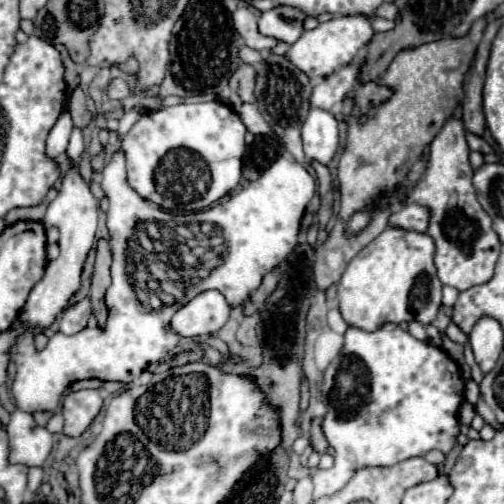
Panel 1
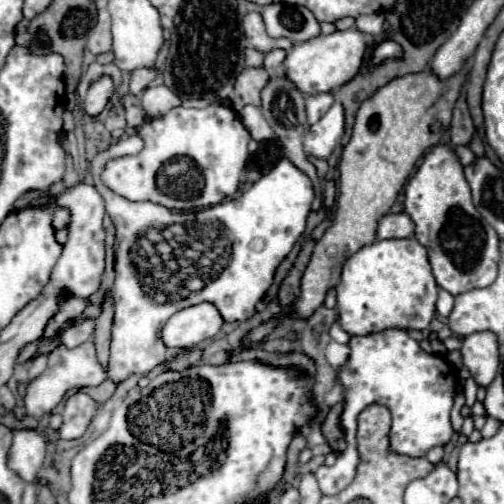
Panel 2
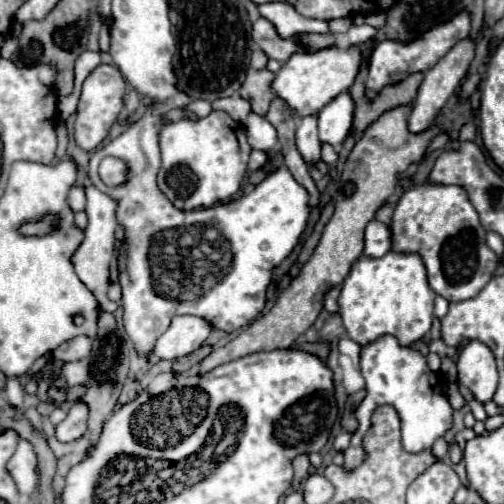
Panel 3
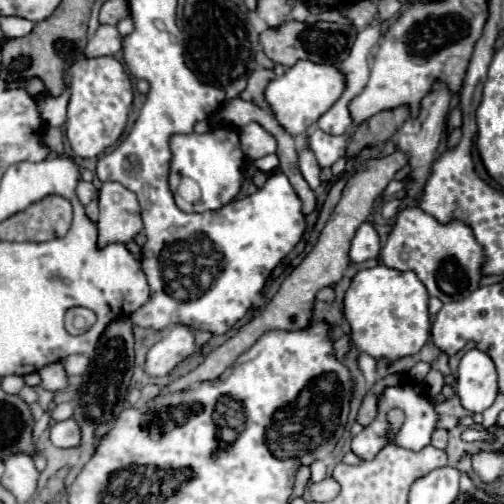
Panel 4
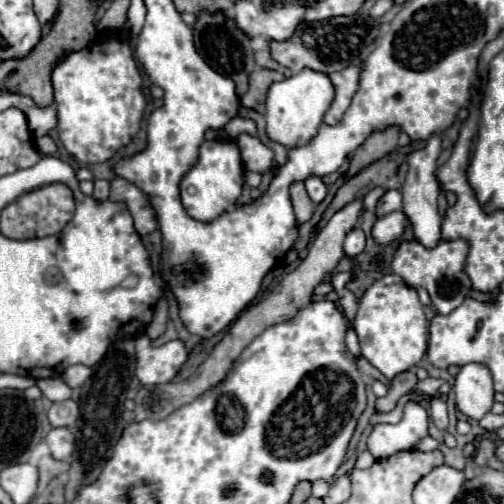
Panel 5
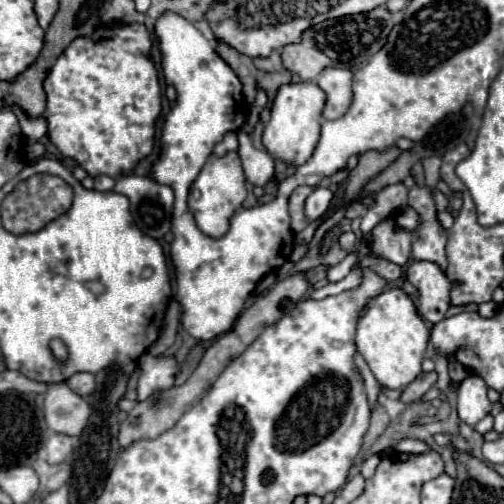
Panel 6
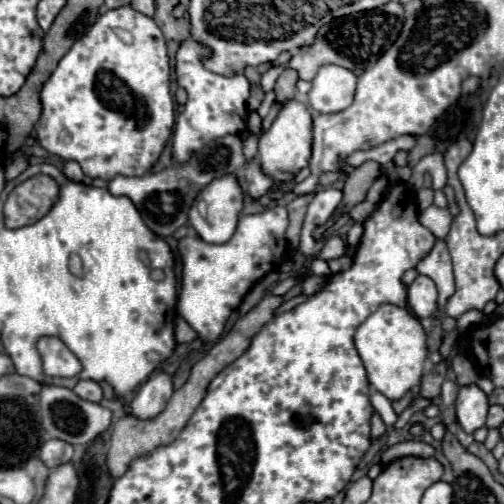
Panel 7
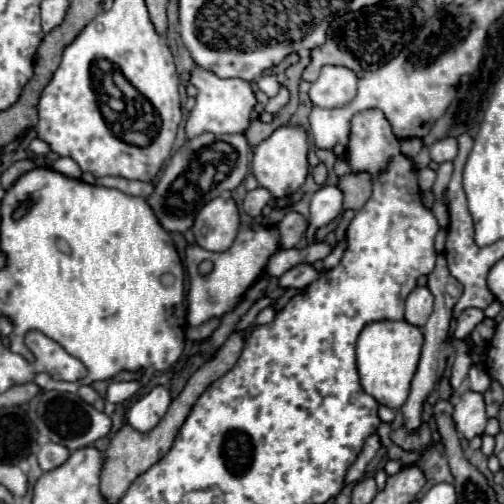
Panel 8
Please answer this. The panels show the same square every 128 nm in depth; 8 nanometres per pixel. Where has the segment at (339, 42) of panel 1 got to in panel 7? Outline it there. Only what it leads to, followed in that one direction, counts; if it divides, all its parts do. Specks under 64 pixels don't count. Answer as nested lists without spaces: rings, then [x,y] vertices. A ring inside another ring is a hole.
[[[292,100],[282,106],[270,130],[260,136],[258,162],[262,172],[270,176],[274,182],[290,182],[304,166],[308,166],[310,150],[312,150],[312,116],[310,116],[308,104]]]

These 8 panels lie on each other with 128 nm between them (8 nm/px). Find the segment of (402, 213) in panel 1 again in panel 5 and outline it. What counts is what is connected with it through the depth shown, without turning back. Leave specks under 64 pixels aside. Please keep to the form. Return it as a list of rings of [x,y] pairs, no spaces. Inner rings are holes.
[[[354,228],[346,236],[346,240],[344,240],[344,252],[346,252],[346,256],[360,254],[364,250],[364,246],[366,246],[366,236],[364,236],[364,232],[360,228]]]

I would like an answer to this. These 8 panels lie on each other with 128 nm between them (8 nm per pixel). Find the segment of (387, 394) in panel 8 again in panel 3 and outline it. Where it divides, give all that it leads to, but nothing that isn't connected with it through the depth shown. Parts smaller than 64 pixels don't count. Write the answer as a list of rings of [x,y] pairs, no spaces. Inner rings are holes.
[[[386,252],[376,260],[360,256],[356,264],[352,264],[352,270],[342,284],[338,306],[348,338],[360,346],[386,334],[398,338],[402,346],[412,346],[416,340],[422,340],[432,326],[434,298],[436,294],[428,286],[426,268],[420,256]]]

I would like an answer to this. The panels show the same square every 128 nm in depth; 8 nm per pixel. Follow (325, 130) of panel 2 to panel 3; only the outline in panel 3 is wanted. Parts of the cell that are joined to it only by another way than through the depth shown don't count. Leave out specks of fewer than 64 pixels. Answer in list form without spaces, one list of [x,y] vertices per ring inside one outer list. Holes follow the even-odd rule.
[[[342,92],[318,112],[318,134],[322,142],[342,146],[352,128],[354,106],[350,92]]]

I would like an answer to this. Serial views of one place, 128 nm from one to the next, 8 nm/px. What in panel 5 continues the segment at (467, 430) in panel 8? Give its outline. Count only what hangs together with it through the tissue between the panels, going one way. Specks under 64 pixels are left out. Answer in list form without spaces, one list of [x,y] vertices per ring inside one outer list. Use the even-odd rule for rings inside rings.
[[[466,364],[460,368],[454,384],[458,410],[470,420],[480,420],[494,404],[492,376],[482,364]]]

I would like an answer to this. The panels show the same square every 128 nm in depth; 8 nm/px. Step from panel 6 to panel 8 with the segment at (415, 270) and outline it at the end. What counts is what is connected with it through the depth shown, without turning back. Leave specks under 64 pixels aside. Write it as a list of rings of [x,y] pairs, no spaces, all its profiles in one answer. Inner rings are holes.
[[[418,286],[406,300],[406,322],[414,326],[424,326],[428,316],[434,310],[434,296],[428,292],[428,288]]]

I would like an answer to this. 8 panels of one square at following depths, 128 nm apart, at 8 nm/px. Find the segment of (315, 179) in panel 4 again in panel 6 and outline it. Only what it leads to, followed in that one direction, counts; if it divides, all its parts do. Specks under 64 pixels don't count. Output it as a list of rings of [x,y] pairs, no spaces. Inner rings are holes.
[[[320,186],[308,196],[306,206],[304,206],[308,222],[314,222],[314,220],[318,220],[318,218],[322,218],[326,214],[326,210],[328,210],[328,206],[332,202],[332,196],[334,194],[332,194],[330,188],[320,188]]]

